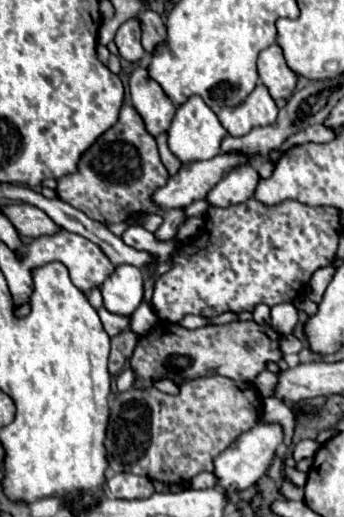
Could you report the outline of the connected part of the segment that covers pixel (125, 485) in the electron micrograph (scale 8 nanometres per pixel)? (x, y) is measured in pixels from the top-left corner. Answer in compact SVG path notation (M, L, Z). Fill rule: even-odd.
M118 473L108 481L110 493L116 499L144 499L154 493L154 487L148 477L132 475L132 473Z

